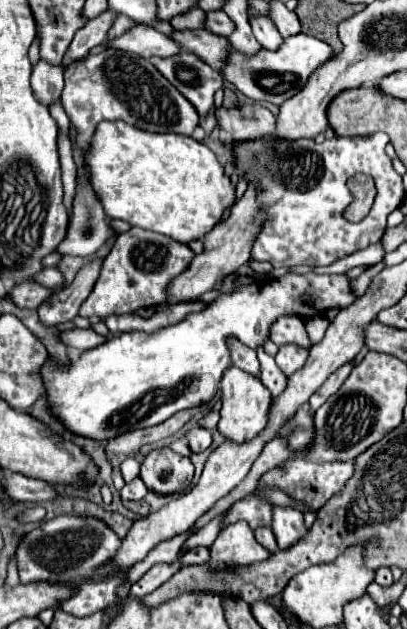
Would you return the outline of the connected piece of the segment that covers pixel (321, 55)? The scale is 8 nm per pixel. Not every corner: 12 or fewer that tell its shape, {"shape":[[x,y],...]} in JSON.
{"shape":[[305,33],[277,51],[231,47],[221,73],[243,95],[281,105],[333,49]]}

